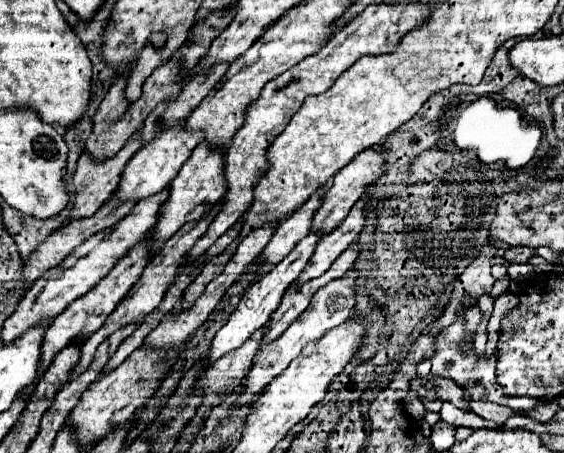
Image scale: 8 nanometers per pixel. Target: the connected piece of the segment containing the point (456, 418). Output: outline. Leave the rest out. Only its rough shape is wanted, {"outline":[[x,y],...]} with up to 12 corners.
{"outline":[[443,402],[441,420],[451,426],[501,429],[503,424],[487,422],[475,412]]}

